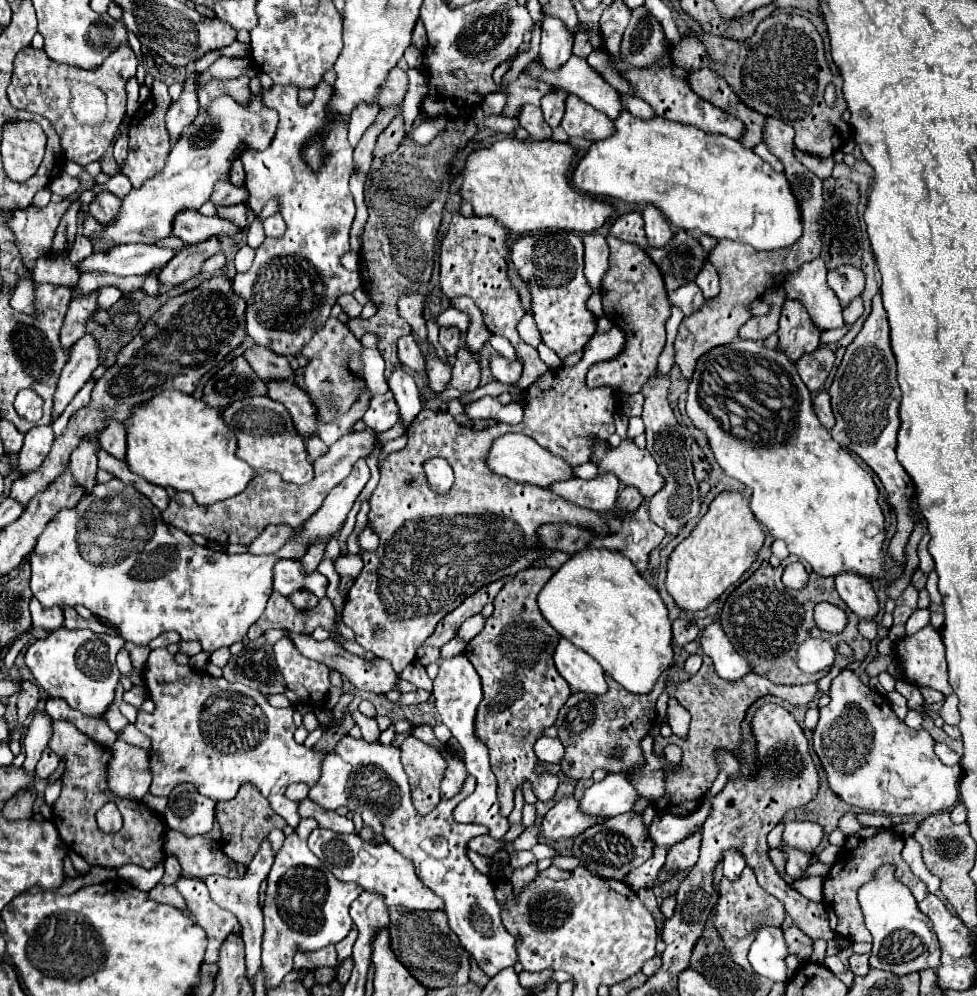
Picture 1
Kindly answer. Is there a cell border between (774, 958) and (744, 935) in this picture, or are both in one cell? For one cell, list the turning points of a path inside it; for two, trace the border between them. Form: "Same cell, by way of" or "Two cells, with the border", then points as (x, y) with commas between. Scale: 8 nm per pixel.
Two cells, with the border (752, 971), (752, 966), (748, 961), (748, 953), (757, 932), (765, 926), (781, 927)

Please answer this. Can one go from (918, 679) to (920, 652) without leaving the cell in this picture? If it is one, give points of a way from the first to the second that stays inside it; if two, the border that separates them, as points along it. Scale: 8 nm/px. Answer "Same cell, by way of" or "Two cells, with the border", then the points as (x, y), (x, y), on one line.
Same cell, by way of (912, 664)

